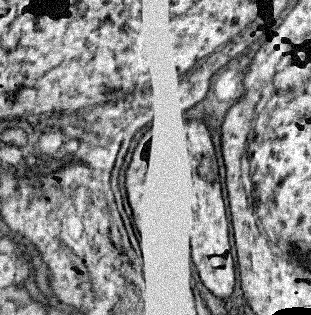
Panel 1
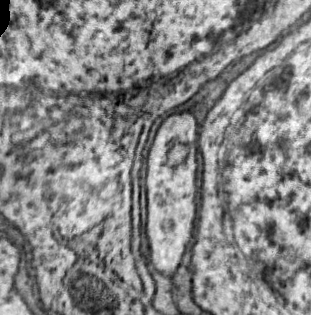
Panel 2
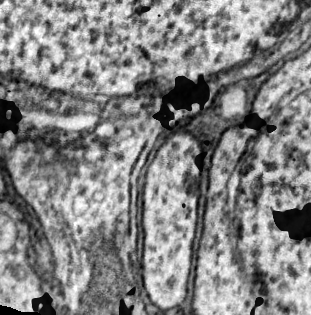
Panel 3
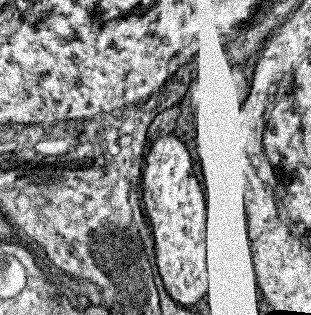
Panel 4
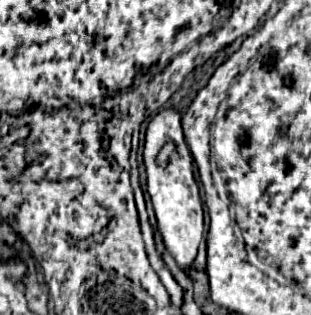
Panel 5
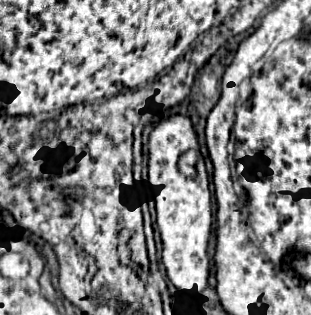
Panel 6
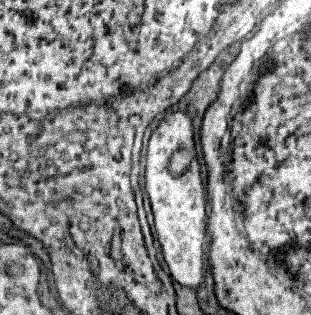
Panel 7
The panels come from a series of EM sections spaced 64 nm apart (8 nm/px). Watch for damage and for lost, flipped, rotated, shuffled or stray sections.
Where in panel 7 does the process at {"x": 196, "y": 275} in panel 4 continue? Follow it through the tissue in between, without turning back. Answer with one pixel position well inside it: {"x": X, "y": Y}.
{"x": 179, "y": 203}

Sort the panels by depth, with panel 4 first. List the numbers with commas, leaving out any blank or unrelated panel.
4, 3, 1, 6, 7, 2, 5

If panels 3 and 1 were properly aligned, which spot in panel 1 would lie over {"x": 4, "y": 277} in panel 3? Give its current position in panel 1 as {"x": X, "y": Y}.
{"x": 17, "y": 313}

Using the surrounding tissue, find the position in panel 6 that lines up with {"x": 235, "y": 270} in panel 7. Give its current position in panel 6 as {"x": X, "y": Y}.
{"x": 236, "y": 274}

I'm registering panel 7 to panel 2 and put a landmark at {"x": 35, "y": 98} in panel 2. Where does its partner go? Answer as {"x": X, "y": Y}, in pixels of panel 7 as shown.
{"x": 29, "y": 118}

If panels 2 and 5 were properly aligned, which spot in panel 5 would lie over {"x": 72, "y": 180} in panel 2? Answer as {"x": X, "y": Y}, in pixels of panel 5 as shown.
{"x": 74, "y": 187}

